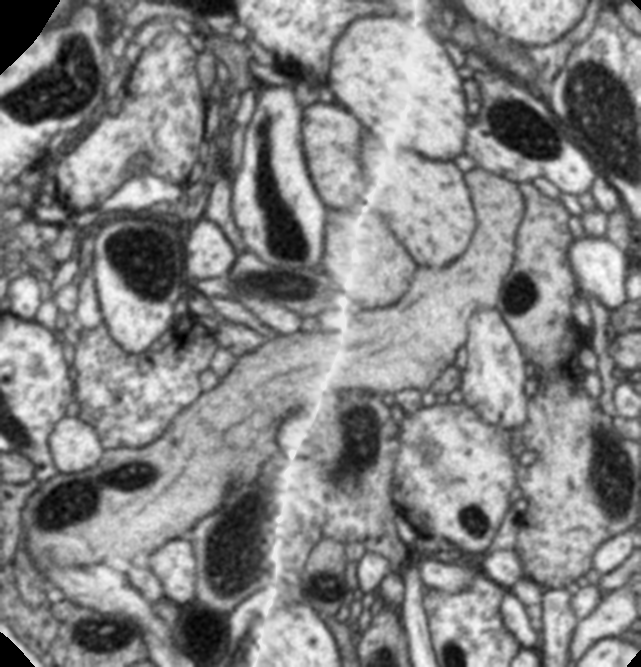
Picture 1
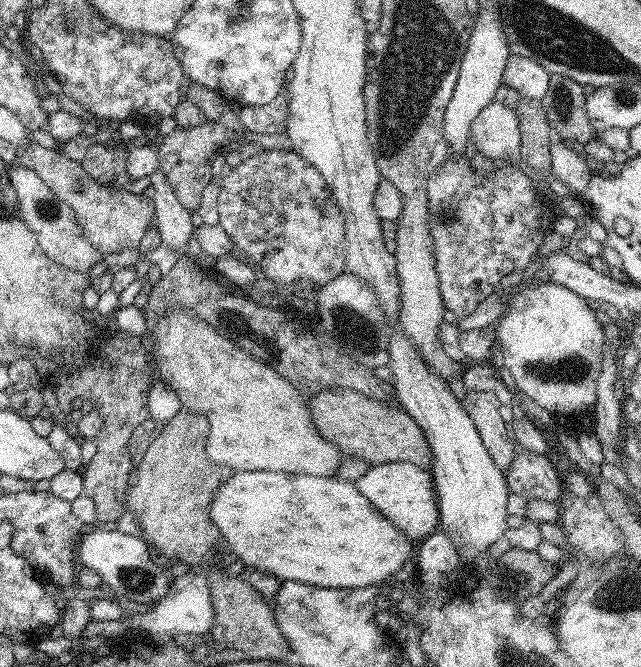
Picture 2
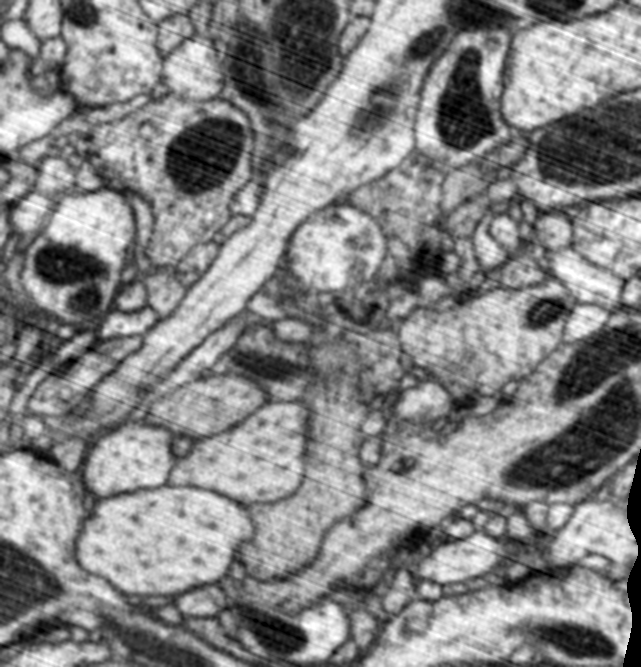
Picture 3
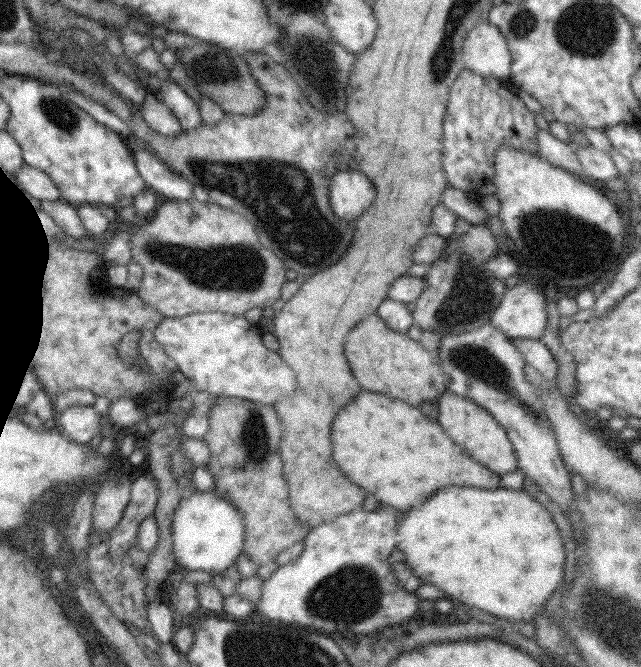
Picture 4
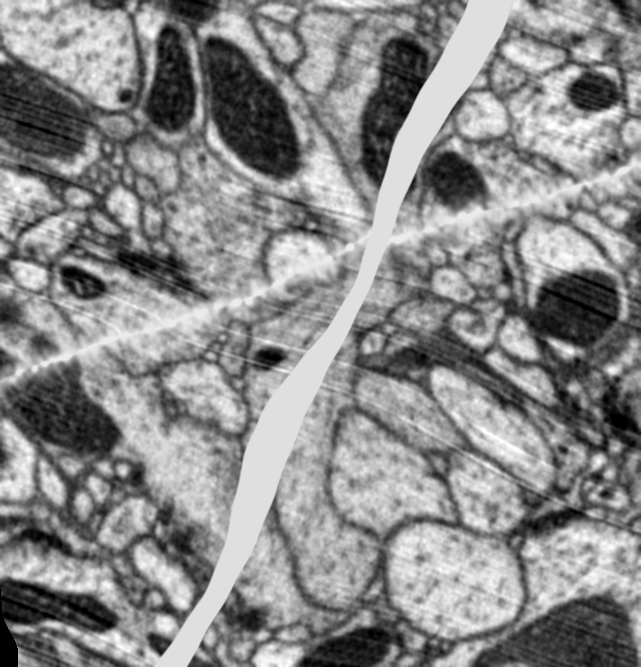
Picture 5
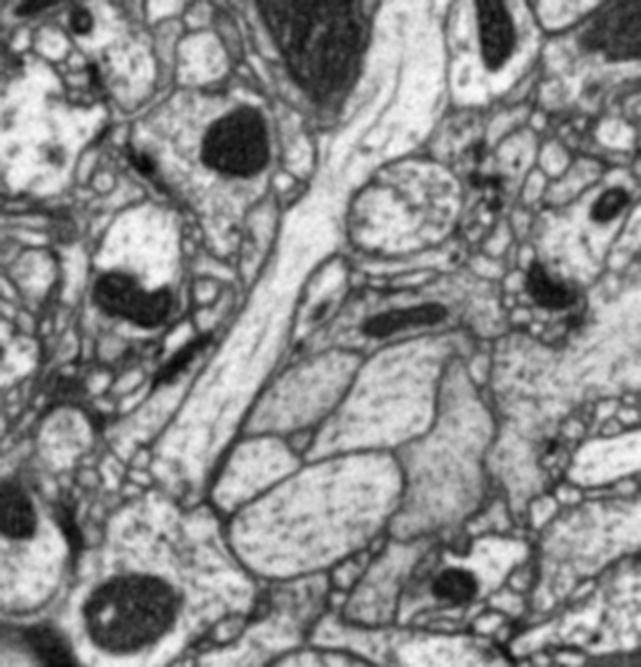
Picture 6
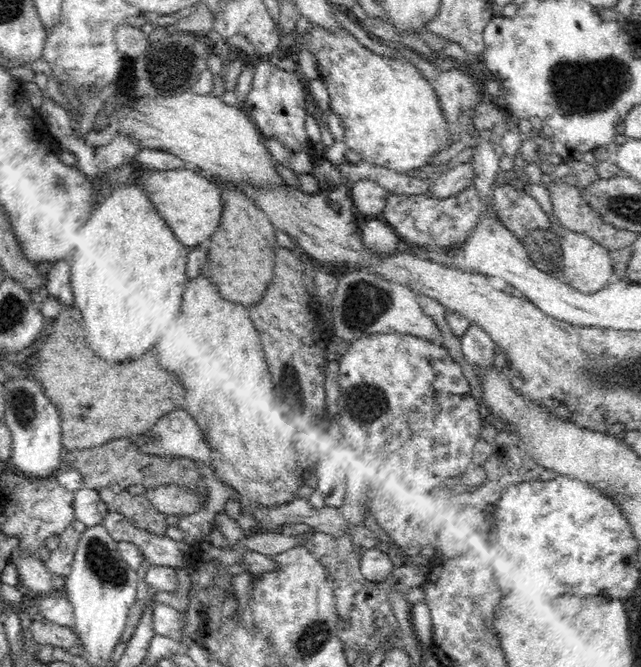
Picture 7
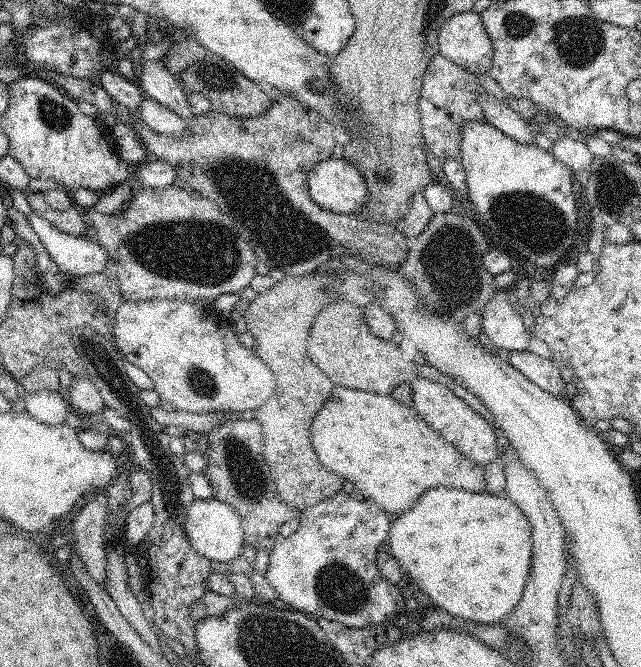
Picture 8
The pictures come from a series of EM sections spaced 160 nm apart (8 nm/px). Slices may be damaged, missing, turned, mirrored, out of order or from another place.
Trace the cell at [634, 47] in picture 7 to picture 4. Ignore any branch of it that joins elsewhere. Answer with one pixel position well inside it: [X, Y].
[627, 140]

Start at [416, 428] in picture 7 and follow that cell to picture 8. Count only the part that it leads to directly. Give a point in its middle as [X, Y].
[334, 185]

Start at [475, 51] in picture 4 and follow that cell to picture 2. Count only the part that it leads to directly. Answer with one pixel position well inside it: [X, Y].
[496, 131]

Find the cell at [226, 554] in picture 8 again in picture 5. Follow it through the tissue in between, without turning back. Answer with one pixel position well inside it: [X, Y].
[149, 560]

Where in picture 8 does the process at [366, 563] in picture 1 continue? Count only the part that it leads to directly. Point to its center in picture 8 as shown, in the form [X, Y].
[157, 83]

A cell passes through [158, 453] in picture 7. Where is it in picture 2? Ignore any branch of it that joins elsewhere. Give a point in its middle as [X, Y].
[163, 404]

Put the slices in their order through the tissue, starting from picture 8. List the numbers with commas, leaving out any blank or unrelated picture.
8, 4, 1, 5, 3, 6, 2, 7

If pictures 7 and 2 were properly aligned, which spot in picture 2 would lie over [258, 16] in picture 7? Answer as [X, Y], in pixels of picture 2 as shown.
[588, 525]

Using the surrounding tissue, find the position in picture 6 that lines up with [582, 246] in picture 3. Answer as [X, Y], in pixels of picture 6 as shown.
[627, 134]

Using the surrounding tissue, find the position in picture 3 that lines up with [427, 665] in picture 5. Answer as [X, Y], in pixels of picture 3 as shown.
[163, 624]

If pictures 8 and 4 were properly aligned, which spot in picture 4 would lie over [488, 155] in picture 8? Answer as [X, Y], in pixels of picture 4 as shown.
[507, 156]

